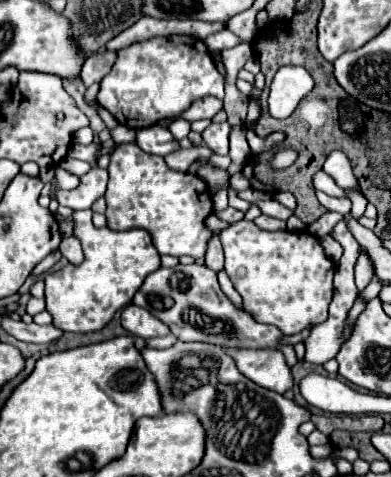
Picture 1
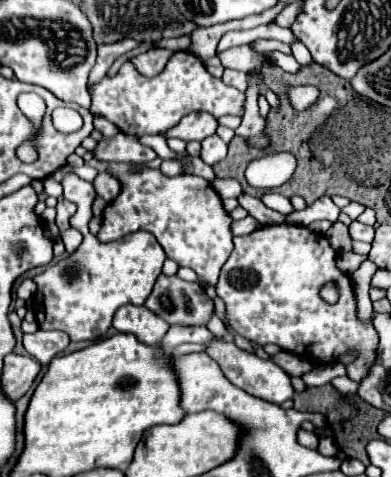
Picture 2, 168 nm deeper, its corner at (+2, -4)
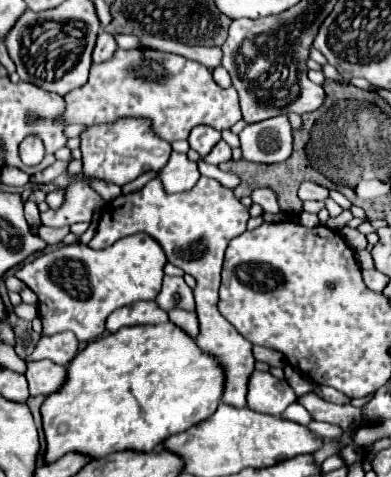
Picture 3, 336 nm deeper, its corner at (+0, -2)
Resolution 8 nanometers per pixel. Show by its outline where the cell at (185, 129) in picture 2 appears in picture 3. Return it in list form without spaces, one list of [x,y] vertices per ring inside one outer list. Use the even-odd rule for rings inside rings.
[[[204,124],[194,126],[192,132],[190,132],[190,136],[188,136],[190,148],[194,148],[200,156],[206,156],[218,140],[220,140],[220,132],[214,130],[214,128],[210,128],[210,126],[204,126]]]

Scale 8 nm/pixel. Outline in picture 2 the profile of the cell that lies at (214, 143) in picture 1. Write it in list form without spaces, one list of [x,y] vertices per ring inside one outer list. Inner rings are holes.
[[[210,136],[210,138],[206,138],[204,142],[202,142],[202,154],[200,154],[200,158],[206,162],[206,164],[216,164],[216,162],[220,162],[220,160],[224,160],[226,158],[226,152],[228,152],[228,146],[220,140],[220,136]]]

